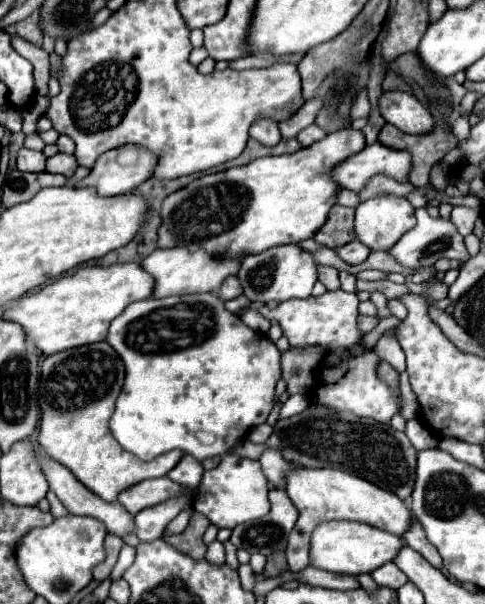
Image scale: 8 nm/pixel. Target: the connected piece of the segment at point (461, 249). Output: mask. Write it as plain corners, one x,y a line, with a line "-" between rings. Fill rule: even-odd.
417,208
417,226
411,228
407,234
401,236
401,240
391,248
391,254
407,268
419,270
423,266
433,266
439,258
457,258
457,260
467,260
469,254
463,244
463,236
457,232
455,224
449,218
431,218
425,208

